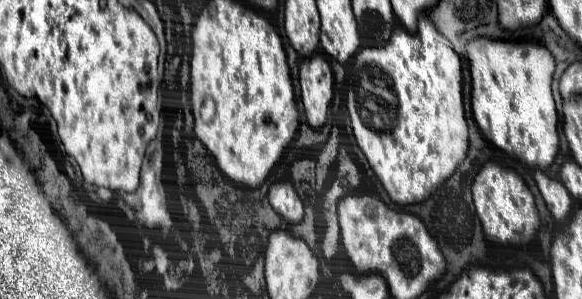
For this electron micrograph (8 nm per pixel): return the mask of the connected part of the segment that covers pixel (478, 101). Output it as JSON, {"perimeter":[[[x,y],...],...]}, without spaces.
{"perimeter":[[[475,37],[467,43],[471,63],[471,109],[485,139],[519,161],[545,169],[559,151],[557,109],[551,97],[555,59],[539,43],[507,43]]]}

